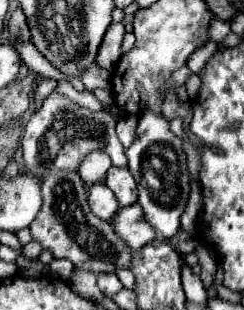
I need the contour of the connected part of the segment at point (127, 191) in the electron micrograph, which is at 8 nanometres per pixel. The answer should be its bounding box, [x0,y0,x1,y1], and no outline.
[106,166,138,206]

